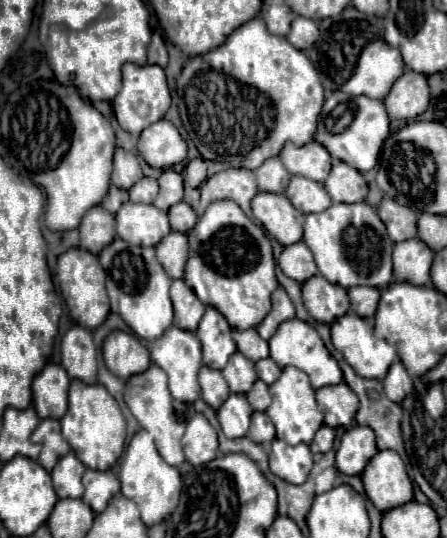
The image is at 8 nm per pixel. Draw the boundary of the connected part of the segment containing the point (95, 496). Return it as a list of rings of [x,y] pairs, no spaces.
[[[88,468],[84,478],[82,478],[82,484],[86,488],[82,500],[94,510],[104,510],[106,508],[106,502],[110,502],[110,498],[114,494],[120,492],[120,482],[116,478],[116,474],[112,470],[92,470]]]

